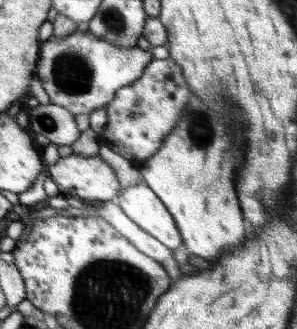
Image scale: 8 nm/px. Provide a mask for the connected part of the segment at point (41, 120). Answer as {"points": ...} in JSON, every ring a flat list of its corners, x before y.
{"points":[[55,103,39,104,32,108,28,116,32,132,48,137,51,143,58,146,73,144,81,134,74,120,75,115]]}

